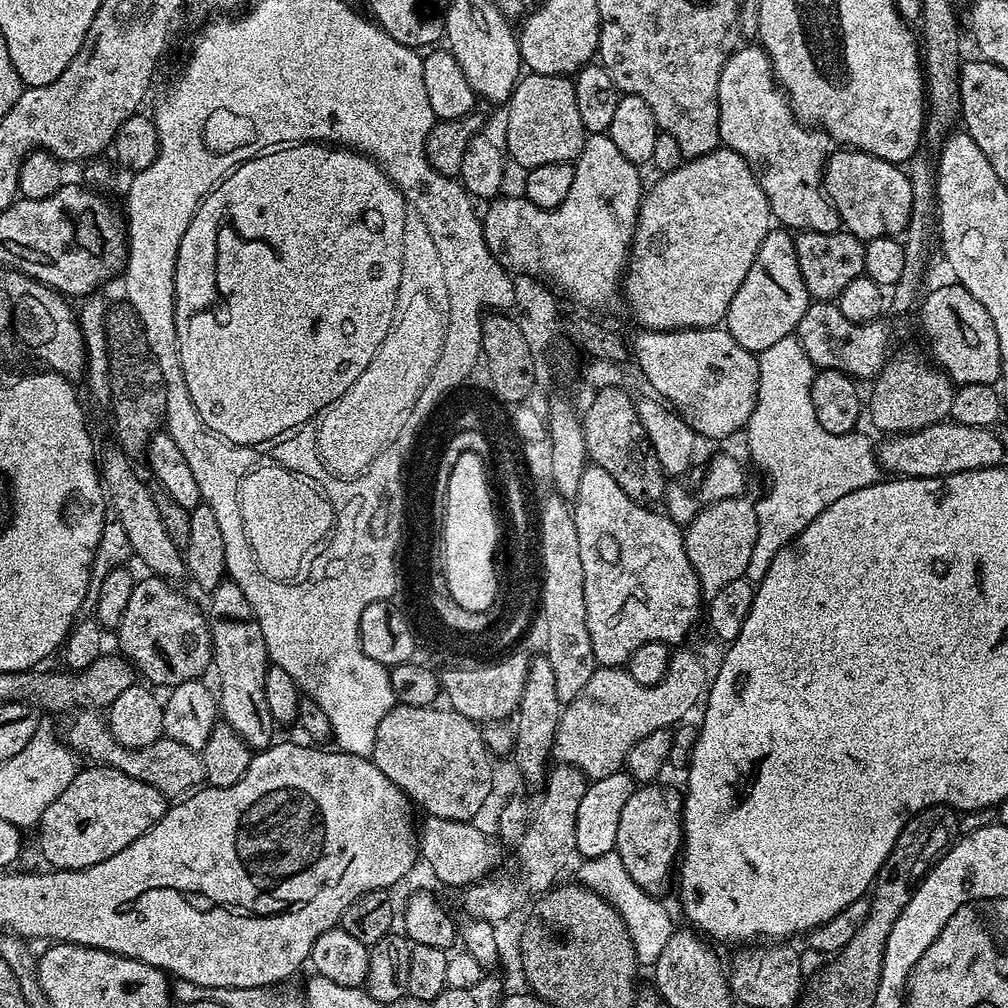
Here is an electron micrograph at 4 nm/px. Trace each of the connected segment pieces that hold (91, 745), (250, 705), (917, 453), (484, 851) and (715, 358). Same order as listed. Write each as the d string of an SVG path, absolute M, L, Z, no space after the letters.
M80 710L72 718L68 724L66 743L73 752L83 759L85 756L88 759L85 761L93 765L122 770L122 774L130 774L130 778L138 778L138 782L154 786L154 790L161 792L165 798L183 798L197 791L205 783L203 755L190 750L190 746L182 746L182 742L161 738L150 742L150 746L127 748L117 744L116 739L112 737L112 731L108 729L105 717L99 711Z
M225 578L210 594L206 615L212 630L212 654L214 672L220 679L218 687L218 712L223 723L231 726L249 748L269 748L274 742L274 721L270 705L266 703L266 674L270 667L266 638L262 638L262 626L258 626L254 606L242 594L242 586Z
M951 418L917 432L892 434L878 448L880 467L885 473L905 476L949 476L979 468L995 468L1005 463L1006 450L992 428L962 426Z
M425 815L424 825L418 828L418 852L432 872L444 884L453 884L457 890L483 880L485 876L495 873L500 860L500 848L495 839L486 833L476 830L466 820L451 820Z
M717 326L715 328L682 328L679 332L650 332L647 330L637 331L636 344L634 340L634 364L640 367L642 375L648 379L648 384L653 388L655 395L661 401L667 402L674 409L677 416L681 416L684 421L691 426L692 431L697 437L708 440L720 440L723 436L732 436L736 431L743 429L747 425L750 414L756 405L756 395L758 394L758 370L760 362L757 353L746 350L746 346L738 346L738 342L734 342L734 338L728 332L727 327Z

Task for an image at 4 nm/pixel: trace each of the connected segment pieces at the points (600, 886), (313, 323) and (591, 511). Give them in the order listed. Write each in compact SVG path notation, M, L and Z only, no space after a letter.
M607 852L580 862L577 879L585 888L594 890L604 900L614 906L616 912L623 918L623 924L627 926L627 932L631 936L632 944L635 946L637 963L644 966L655 965L655 962L663 947L666 946L667 939L674 931L674 924L667 908L661 903L662 900L649 895L642 890L626 871L626 866L622 863L622 858L615 852Z
M301 142L281 146L255 156L253 160L237 164L235 169L216 185L216 189L220 200L218 206L224 208L228 198L230 206L234 206L234 218L240 218L240 290L236 292L236 300L230 298L230 306L234 308L233 324L242 324L242 327L236 332L236 336L230 336L230 344L222 344L228 342L228 334L220 338L215 332L212 332L212 336L196 336L196 332L188 332L188 328L184 328L184 316L188 316L188 304L184 304L184 300L188 300L188 296L192 297L192 276L183 276L183 265L176 264L176 271L180 273L180 288L176 291L176 345L180 348L186 390L192 392L194 406L202 422L206 422L210 430L222 434L222 438L232 443L236 440L264 440L264 436L275 436L276 432L283 432L284 428L291 427L292 424L304 424L304 418L310 417L311 412L315 412L321 404L343 392L344 388L352 386L357 373L361 373L374 358L380 337L388 326L396 281L399 279L403 208L396 185L372 157L343 146L329 146L324 142Z
M590 466L582 474L582 482L578 482L578 494L571 505L578 534L578 554L582 554L586 626L590 630L594 658L602 668L616 670L619 664L620 667L627 665L630 654L634 654L634 650L646 642L683 645L696 619L702 616L700 583L694 574L694 566L690 566L690 558L686 558L681 525L663 511L651 512L648 508L651 507L641 501L631 500L606 470L595 466Z

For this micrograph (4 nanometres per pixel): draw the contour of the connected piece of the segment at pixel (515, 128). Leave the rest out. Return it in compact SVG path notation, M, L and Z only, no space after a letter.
M528 72L521 75L520 81L514 86L512 96L506 101L508 117L504 120L503 147L507 155L524 170L546 166L547 164L567 164L575 161L584 148L586 133L582 126L582 117L578 114L578 98L575 83L569 77L554 74L538 74Z

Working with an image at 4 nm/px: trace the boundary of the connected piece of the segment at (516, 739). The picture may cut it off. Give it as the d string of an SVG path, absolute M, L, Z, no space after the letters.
M547 655L534 656L528 663L526 683L516 711L512 747L512 761L527 783L538 784L545 777L561 711L562 701L555 689L554 670L550 667Z

